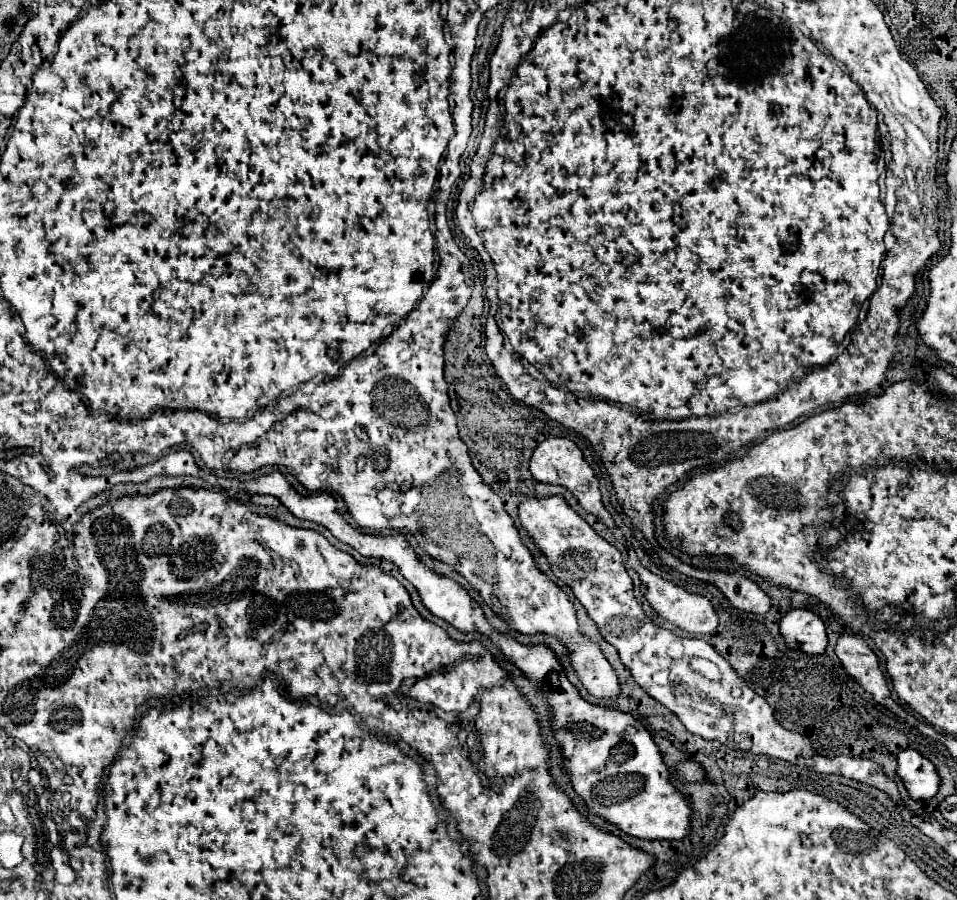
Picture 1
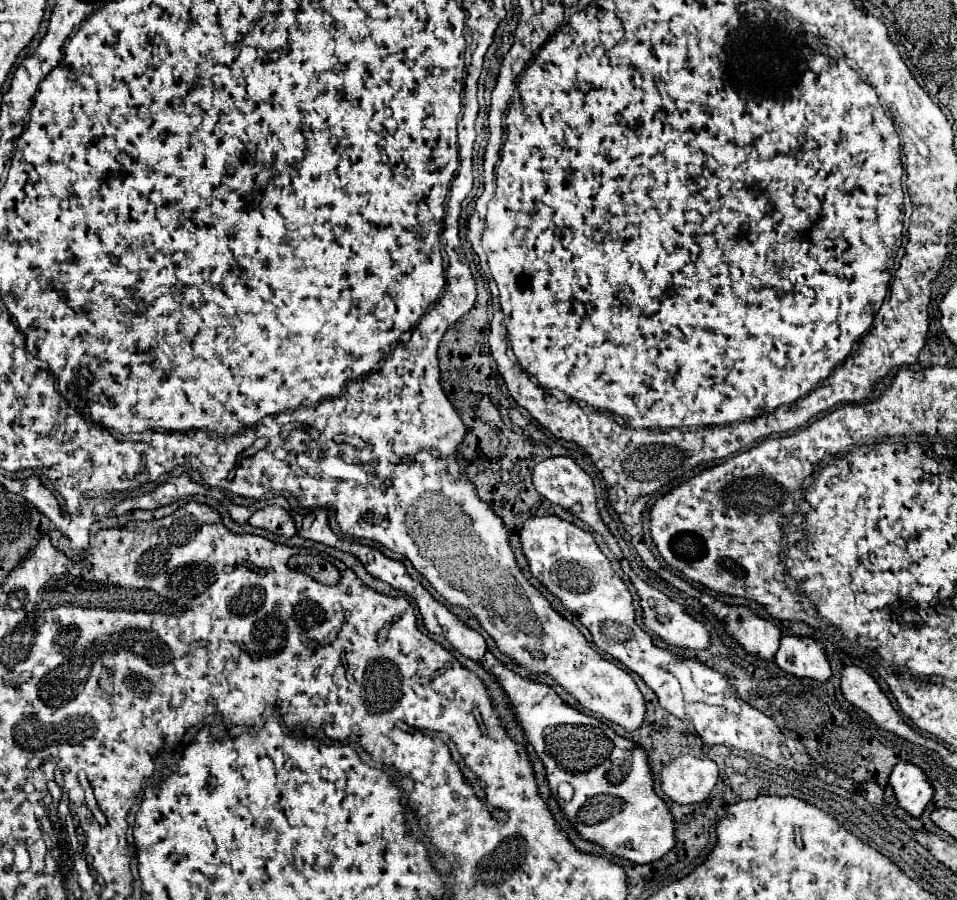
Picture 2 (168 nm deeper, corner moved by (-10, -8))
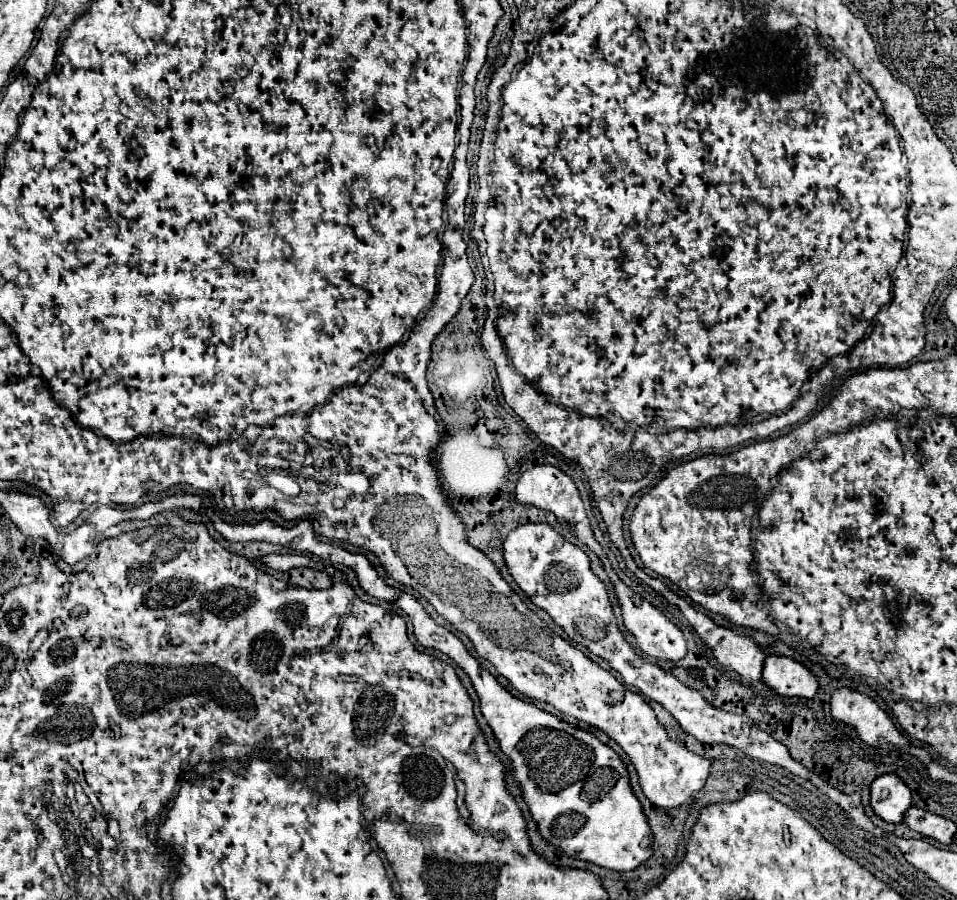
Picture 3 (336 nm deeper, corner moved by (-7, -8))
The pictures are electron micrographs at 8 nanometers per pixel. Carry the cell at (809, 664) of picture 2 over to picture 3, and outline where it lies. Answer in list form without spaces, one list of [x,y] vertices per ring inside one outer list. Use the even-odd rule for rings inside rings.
[[[769,655],[763,663],[761,681],[783,697],[813,699],[817,693],[817,677],[807,667],[789,657]]]

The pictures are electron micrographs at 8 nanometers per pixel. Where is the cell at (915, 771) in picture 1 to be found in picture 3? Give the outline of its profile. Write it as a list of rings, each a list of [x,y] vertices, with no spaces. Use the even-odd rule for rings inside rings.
[[[885,773],[871,783],[871,799],[875,815],[887,823],[901,823],[905,811],[911,807],[909,787],[893,773]]]

